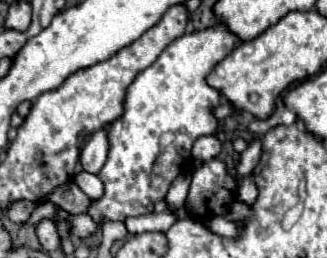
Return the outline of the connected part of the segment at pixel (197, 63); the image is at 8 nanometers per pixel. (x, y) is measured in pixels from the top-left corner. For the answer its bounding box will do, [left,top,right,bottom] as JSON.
[88,23,238,223]

